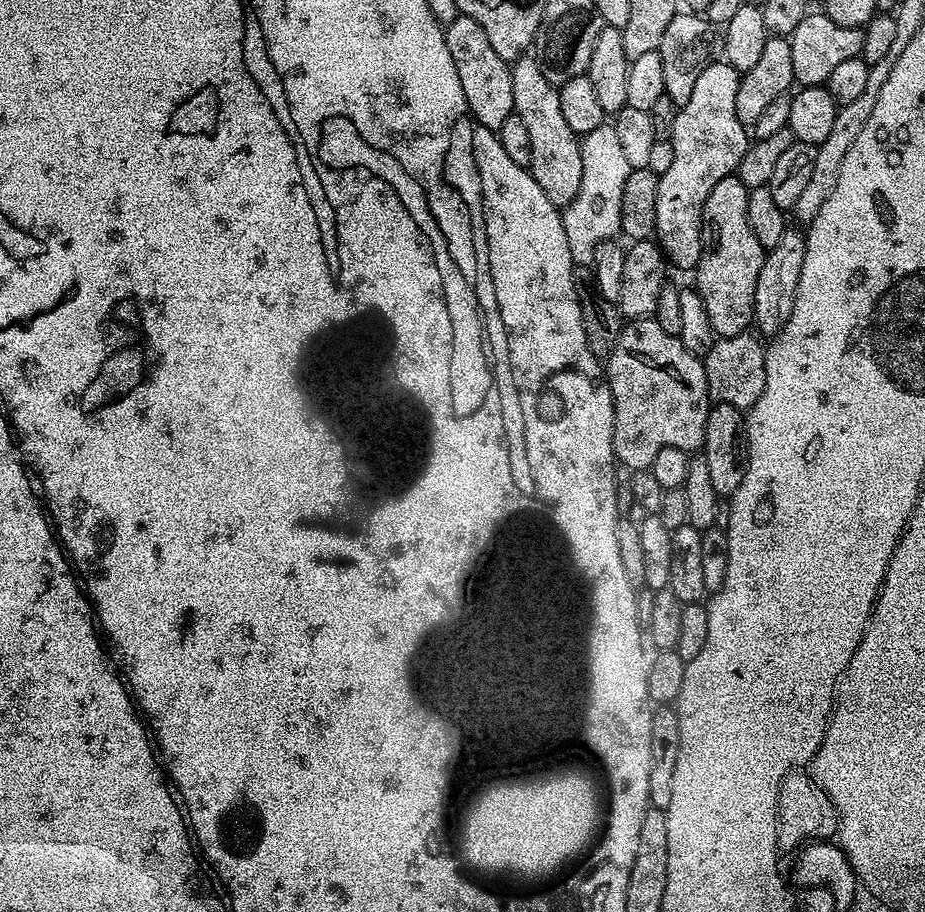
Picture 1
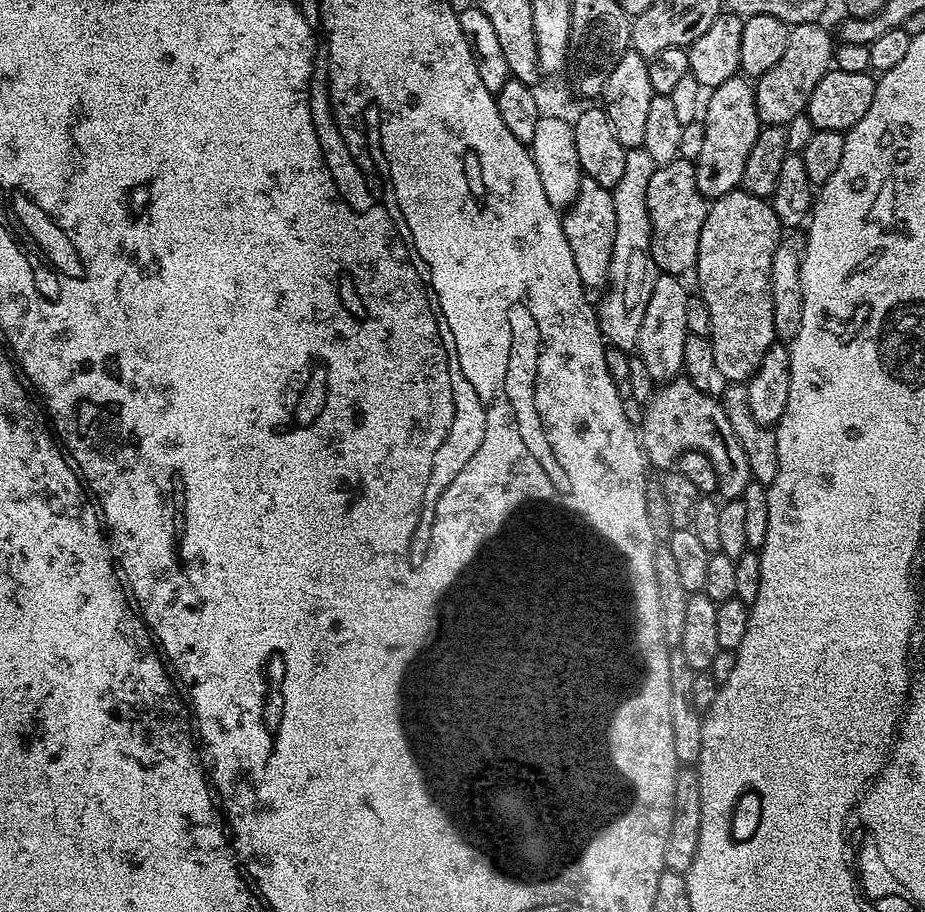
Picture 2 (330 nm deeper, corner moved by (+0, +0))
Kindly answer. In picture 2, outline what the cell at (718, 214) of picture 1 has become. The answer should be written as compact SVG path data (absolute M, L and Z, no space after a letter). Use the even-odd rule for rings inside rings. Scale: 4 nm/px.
M735 188L733 192L727 192L711 201L708 205L708 213L706 214L706 222L702 222L702 234L698 238L698 258L696 259L696 267L694 269L694 277L700 283L698 294L706 302L706 310L710 310L710 339L714 346L714 366L717 373L728 382L746 382L754 374L754 370L758 370L758 366L762 362L762 358L766 354L766 350L770 350L772 344L777 343L778 337L774 330L774 306L772 305L772 279L770 278L770 262L774 262L774 250L780 245L782 239L782 229L780 220L774 214L771 203L765 197L755 196L749 192L745 192L743 188Z

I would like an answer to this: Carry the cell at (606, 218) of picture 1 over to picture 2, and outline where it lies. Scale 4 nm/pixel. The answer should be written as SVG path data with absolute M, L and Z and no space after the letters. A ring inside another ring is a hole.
M630 148L624 153L626 166L622 178L611 189L616 211L616 237L614 254L610 258L610 270L604 297L598 300L596 317L600 323L600 333L611 347L632 350L636 348L638 334L642 330L642 318L650 290L654 286L658 269L652 262L652 227L650 214L646 210L646 186L658 165L644 148Z

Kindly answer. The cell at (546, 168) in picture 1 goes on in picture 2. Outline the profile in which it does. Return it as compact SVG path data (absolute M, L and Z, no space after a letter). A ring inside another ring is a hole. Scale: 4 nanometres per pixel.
M584 178L576 200L567 206L562 219L566 242L570 242L570 254L574 254L574 266L578 266L578 278L582 278L585 289L603 289L608 282L616 237L616 211L611 191L598 186L598 182Z

